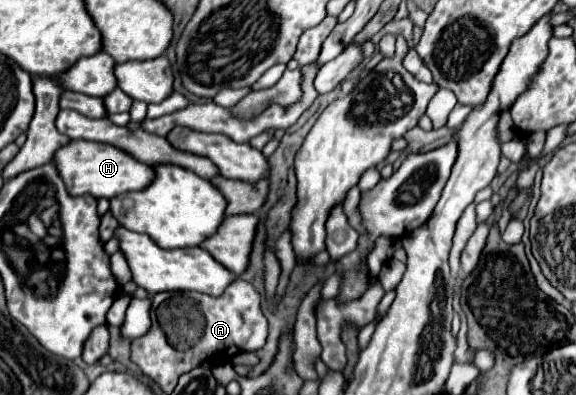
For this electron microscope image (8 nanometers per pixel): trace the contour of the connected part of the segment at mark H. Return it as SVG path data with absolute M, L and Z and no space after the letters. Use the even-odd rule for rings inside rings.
M71 141L69 145L61 147L53 163L59 169L61 179L65 181L69 193L89 193L93 197L107 197L113 199L123 193L131 191L143 191L155 181L155 167L137 161L127 151L109 145L109 143L95 143L95 141Z

